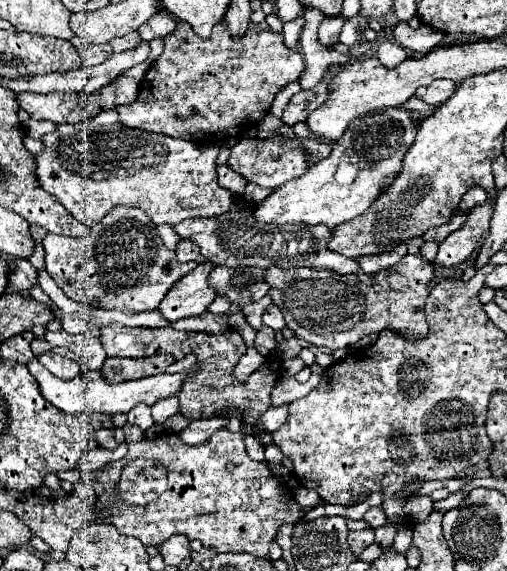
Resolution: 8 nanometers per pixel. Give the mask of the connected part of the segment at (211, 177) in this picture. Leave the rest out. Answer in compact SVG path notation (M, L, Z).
M87 122L59 124L53 134L43 136L43 144L43 154L35 158L39 184L49 194L55 194L65 210L85 226L97 224L105 216L105 212L115 206L137 206L149 216L153 224L175 226L185 218L217 218L233 204L237 204L237 198L217 182L215 160L223 148L221 144L195 146L195 142L141 132L119 124L91 128Z

